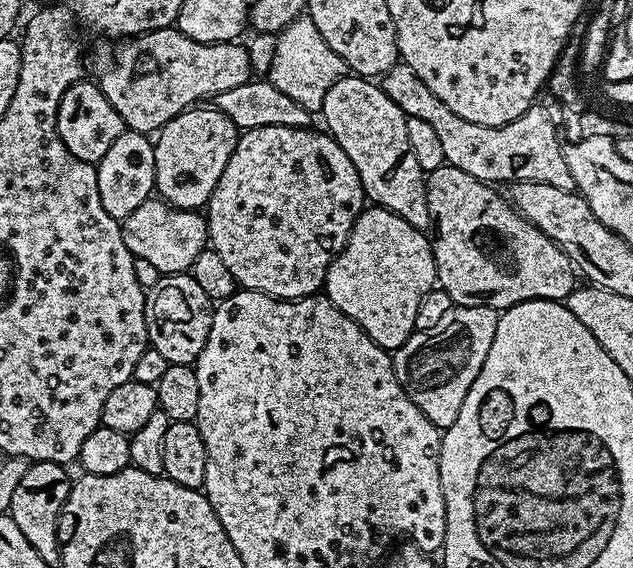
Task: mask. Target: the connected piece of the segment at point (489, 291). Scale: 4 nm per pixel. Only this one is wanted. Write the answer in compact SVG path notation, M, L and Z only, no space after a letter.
M444 162L437 170L426 173L427 177L427 201L429 202L429 214L433 221L433 243L431 253L435 255L435 279L438 287L444 288L449 294L452 305L455 306L489 306L496 310L512 308L514 304L520 304L526 300L557 300L566 301L567 296L577 286L577 269L564 252L545 235L533 222L529 222L520 214L515 205L506 195L494 192L490 183L473 178L473 174L465 174L465 170L457 170L452 164Z

